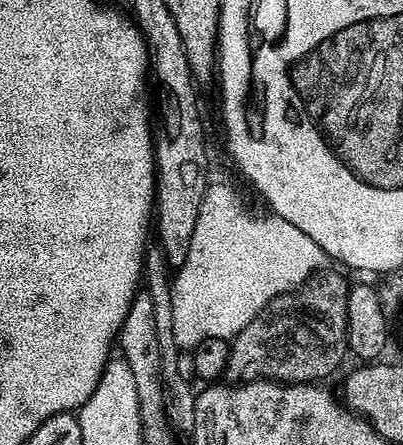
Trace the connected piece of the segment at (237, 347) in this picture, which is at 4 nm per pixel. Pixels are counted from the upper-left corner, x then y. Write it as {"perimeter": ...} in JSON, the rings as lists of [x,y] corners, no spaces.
{"perimeter":[[[322,270],[309,277],[299,288],[277,296],[239,334],[229,346],[224,379],[230,384],[250,384],[256,380],[274,380],[276,384],[311,384],[328,381],[328,376],[347,357],[347,298],[351,287],[337,272]]]}

